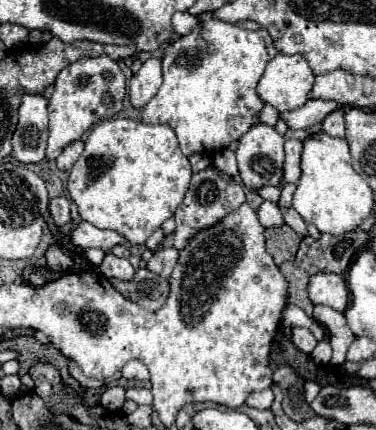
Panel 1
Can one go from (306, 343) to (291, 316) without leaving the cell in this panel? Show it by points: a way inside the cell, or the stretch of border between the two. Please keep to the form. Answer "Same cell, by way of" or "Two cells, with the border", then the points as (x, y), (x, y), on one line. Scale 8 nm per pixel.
Two cells, with the border (287, 332), (289, 330), (292, 330), (293, 328), (306, 328), (312, 332), (312, 335), (314, 335), (314, 337), (319, 342)

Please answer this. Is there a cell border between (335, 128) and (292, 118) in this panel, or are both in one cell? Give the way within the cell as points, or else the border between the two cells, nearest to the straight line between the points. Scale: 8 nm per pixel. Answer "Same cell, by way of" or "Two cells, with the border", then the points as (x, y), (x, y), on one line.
Two cells, with the border (321, 123), (328, 115), (332, 114), (332, 111), (345, 111)

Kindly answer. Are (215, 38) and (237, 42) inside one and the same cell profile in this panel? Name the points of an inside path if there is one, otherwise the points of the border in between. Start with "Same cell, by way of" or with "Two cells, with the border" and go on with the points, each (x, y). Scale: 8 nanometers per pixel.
Same cell, by way of (226, 44)

